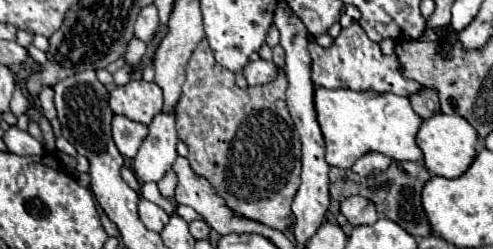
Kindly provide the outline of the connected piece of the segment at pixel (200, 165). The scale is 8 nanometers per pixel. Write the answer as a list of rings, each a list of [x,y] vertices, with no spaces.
[[[206,39],[194,49],[188,67],[186,81],[182,87],[182,99],[176,107],[176,129],[178,137],[188,145],[188,161],[194,173],[202,175],[216,191],[226,199],[226,207],[238,217],[246,217],[268,225],[276,231],[286,231],[294,223],[290,203],[300,185],[300,137],[286,107],[286,75],[282,75],[286,53],[280,45],[274,47],[274,63],[280,67],[276,81],[260,87],[238,87],[234,73],[214,61],[212,49]]]

